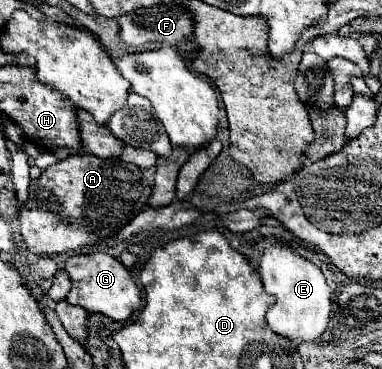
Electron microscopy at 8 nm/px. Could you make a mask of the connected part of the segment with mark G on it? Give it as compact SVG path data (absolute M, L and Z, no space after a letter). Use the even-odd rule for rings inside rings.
M101 251L91 255L73 255L65 263L65 271L73 281L73 287L65 299L87 309L89 313L103 313L113 321L127 321L131 313L141 305L141 291L135 285L131 271L113 255Z

